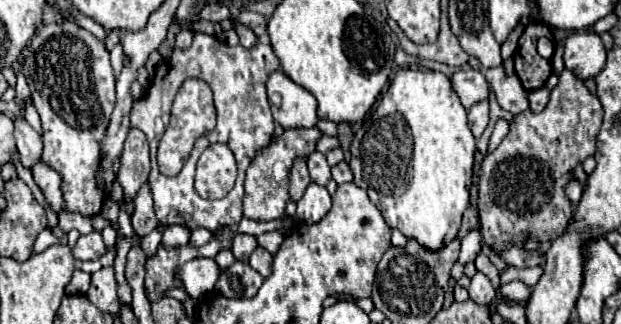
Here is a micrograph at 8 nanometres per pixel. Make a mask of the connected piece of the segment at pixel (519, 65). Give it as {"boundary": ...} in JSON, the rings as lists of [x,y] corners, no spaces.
{"boundary":[[[530,22],[524,30],[524,34],[518,40],[518,50],[514,52],[514,70],[520,78],[522,86],[528,92],[534,92],[546,84],[546,80],[552,74],[550,60],[544,60],[536,52],[536,40],[538,38],[552,38],[552,32],[542,22]]]}

